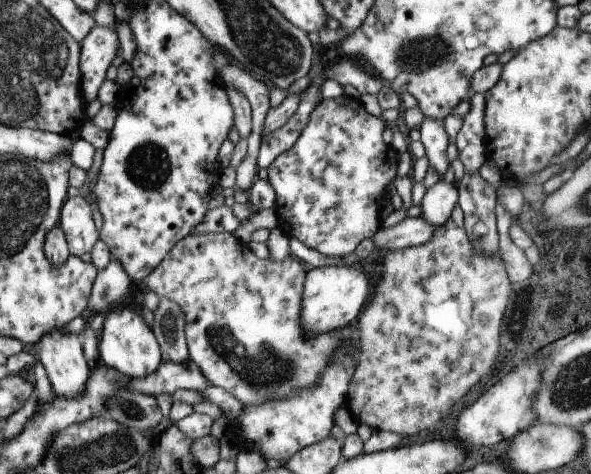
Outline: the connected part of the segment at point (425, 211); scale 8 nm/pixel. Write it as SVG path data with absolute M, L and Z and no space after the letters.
M440 179L425 190L425 195L419 204L421 219L431 226L441 226L443 222L447 222L457 202L458 193L455 186Z

